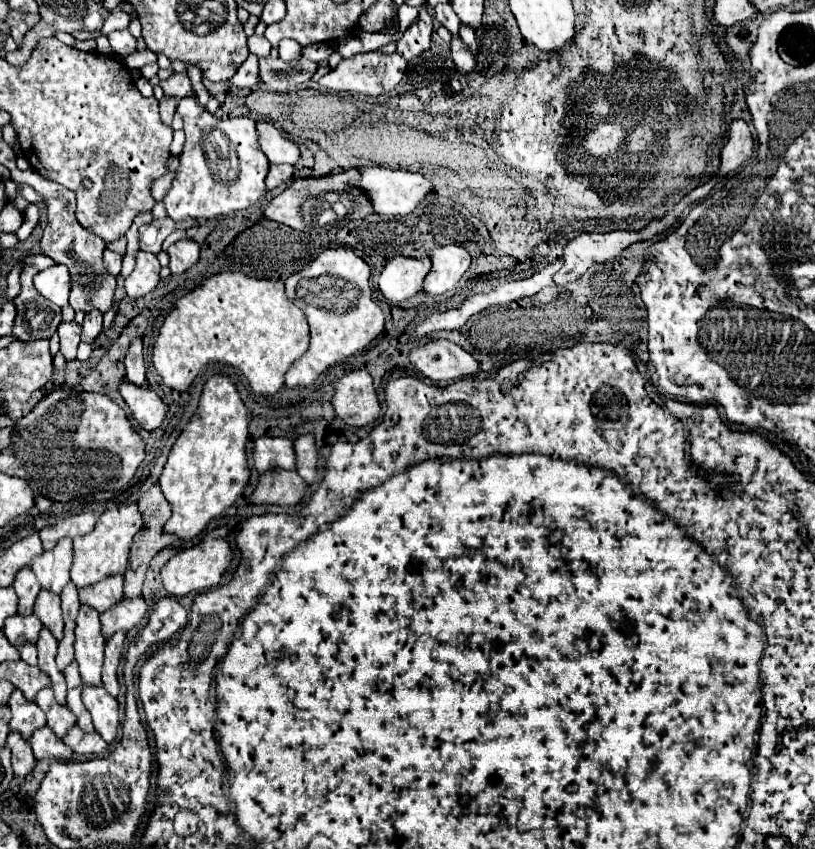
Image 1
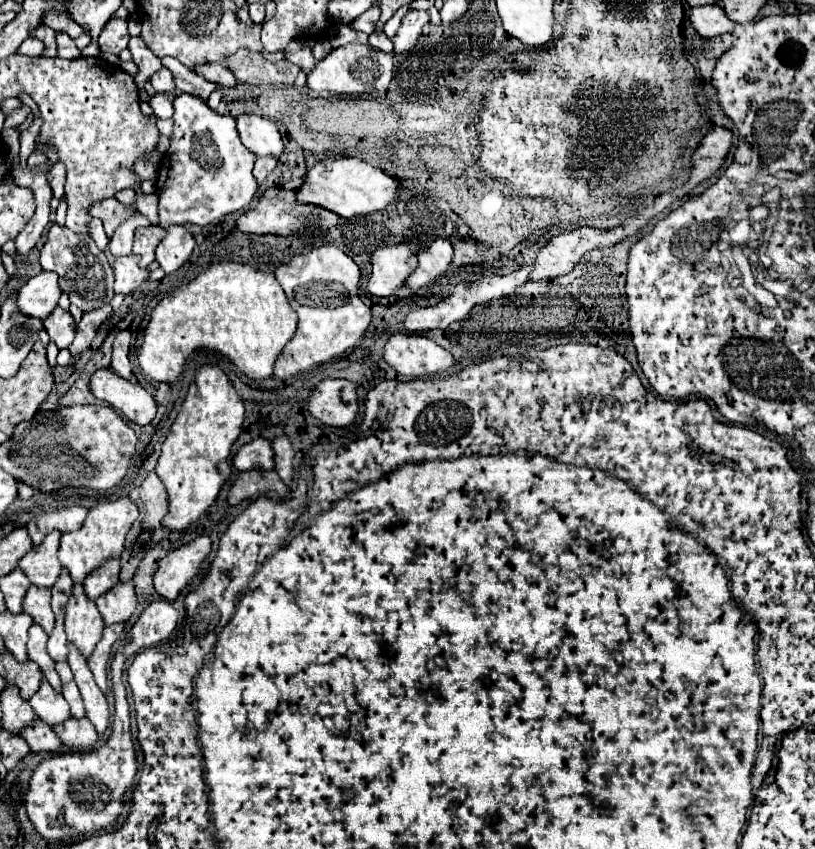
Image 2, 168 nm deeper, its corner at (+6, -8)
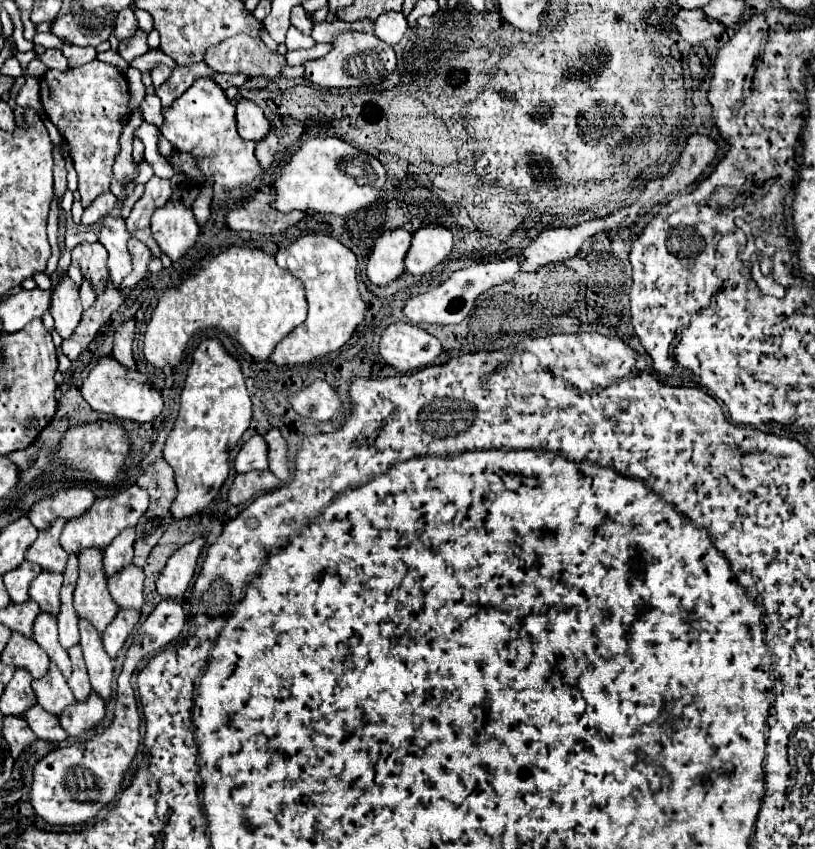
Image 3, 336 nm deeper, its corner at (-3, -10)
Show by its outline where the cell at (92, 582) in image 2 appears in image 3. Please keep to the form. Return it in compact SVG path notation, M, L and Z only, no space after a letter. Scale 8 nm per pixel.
M135 527L123 529L105 549L105 575L111 577L113 573L117 573L117 569L125 567L131 563L133 559L133 543L135 543Z

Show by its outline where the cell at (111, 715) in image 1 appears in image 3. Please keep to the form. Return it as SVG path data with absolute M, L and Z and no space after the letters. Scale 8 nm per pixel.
M79 621L79 631L81 631L81 649L87 661L89 669L89 679L93 691L101 693L105 701L109 701L111 695L111 675L113 675L113 659L107 655L101 633L89 623L89 621Z

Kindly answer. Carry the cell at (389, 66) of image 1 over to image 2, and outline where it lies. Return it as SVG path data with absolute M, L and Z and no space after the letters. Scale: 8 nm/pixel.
M348 43L334 49L326 59L316 63L314 71L308 73L308 87L312 91L330 91L330 93L380 93L388 89L392 77L394 65L390 53L376 51L370 45Z

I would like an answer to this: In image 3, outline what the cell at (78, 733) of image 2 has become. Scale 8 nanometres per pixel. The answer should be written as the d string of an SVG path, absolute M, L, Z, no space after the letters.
M91 691L87 701L75 701L61 715L61 727L67 735L81 735L91 731L105 715L105 701L99 693Z

